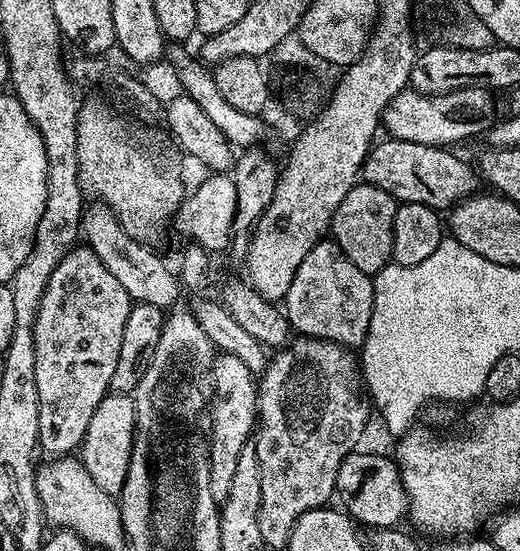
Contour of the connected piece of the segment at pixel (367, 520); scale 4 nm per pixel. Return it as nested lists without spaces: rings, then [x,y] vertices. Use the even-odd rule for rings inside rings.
[[[355,449],[340,461],[340,467],[336,473],[337,498],[339,500],[342,498],[341,506],[348,512],[350,518],[363,528],[398,527],[401,519],[405,520],[408,515],[408,500],[402,484],[402,474],[398,472],[398,464],[391,456],[389,459],[386,455],[373,455],[370,451],[362,450]]]

